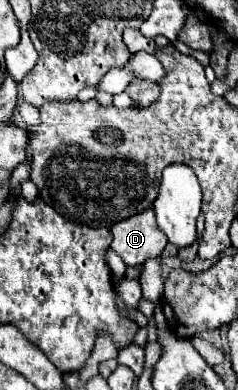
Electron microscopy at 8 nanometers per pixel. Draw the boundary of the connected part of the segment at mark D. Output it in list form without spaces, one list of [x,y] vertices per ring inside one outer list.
[[[146,209],[112,227],[112,249],[122,257],[126,265],[140,267],[142,261],[158,257],[166,247],[166,235],[158,229],[154,211]]]

